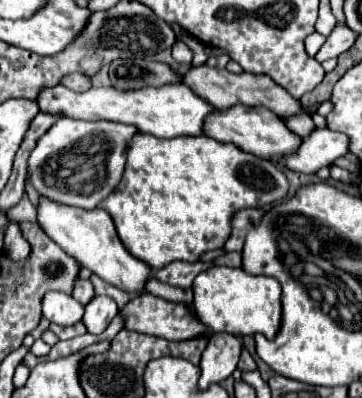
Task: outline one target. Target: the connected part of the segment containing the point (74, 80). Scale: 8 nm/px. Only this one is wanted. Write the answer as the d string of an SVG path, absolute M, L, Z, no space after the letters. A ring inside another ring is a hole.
M72 73L70 77L64 77L62 85L68 87L68 89L72 89L72 91L88 91L88 89L92 87L92 81L90 81L90 77L86 77L86 75Z

